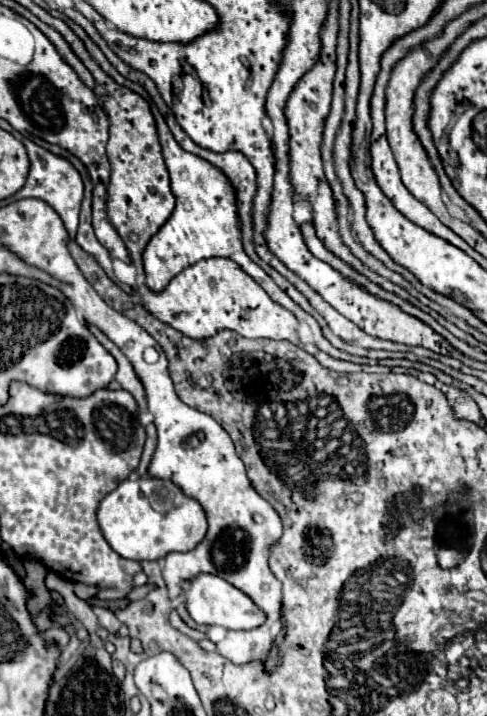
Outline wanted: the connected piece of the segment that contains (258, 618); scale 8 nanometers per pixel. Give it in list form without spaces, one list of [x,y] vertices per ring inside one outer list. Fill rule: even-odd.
[[[197,575],[195,579],[191,579],[189,589],[185,591],[185,605],[189,615],[193,617],[195,623],[203,623],[203,625],[221,625],[225,629],[233,629],[233,631],[251,631],[257,629],[259,625],[263,625],[263,621],[267,619],[265,613],[239,589],[235,589],[231,583],[227,583],[225,579],[217,577],[217,575]]]

